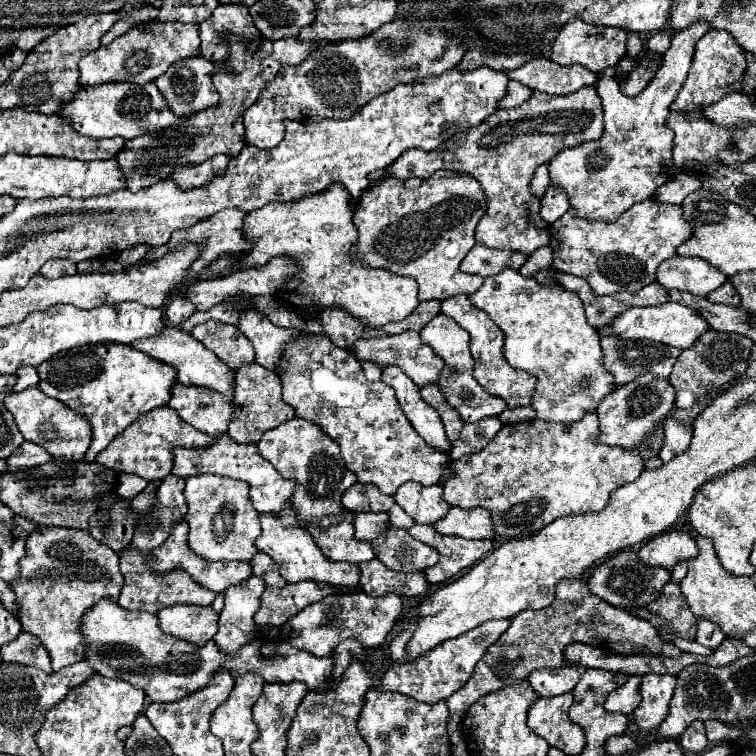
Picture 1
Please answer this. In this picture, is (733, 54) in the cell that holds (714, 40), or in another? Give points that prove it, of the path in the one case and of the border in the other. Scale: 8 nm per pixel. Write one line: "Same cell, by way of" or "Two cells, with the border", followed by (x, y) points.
Same cell, by way of (722, 50)

